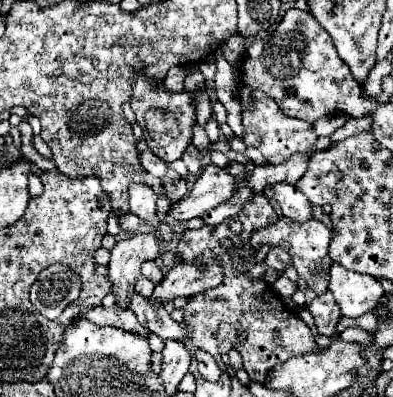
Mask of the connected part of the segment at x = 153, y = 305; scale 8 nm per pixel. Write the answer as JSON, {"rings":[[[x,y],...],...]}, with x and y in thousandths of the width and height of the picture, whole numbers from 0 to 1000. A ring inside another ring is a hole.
{"rings":[[[341,741],[331,756],[331,781],[346,791],[351,811],[372,821],[387,841],[407,846],[412,856],[463,856],[483,846],[483,831],[468,821],[468,811],[443,811],[433,791],[417,781],[417,771],[397,756],[361,751],[356,741]]]}

